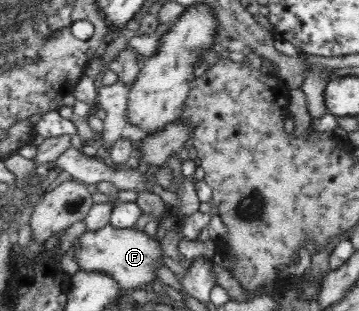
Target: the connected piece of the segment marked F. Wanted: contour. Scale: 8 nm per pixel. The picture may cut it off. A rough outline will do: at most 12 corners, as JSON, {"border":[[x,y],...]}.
{"border":[[111,225],[76,236],[77,270],[122,290],[155,280],[157,239]]}

